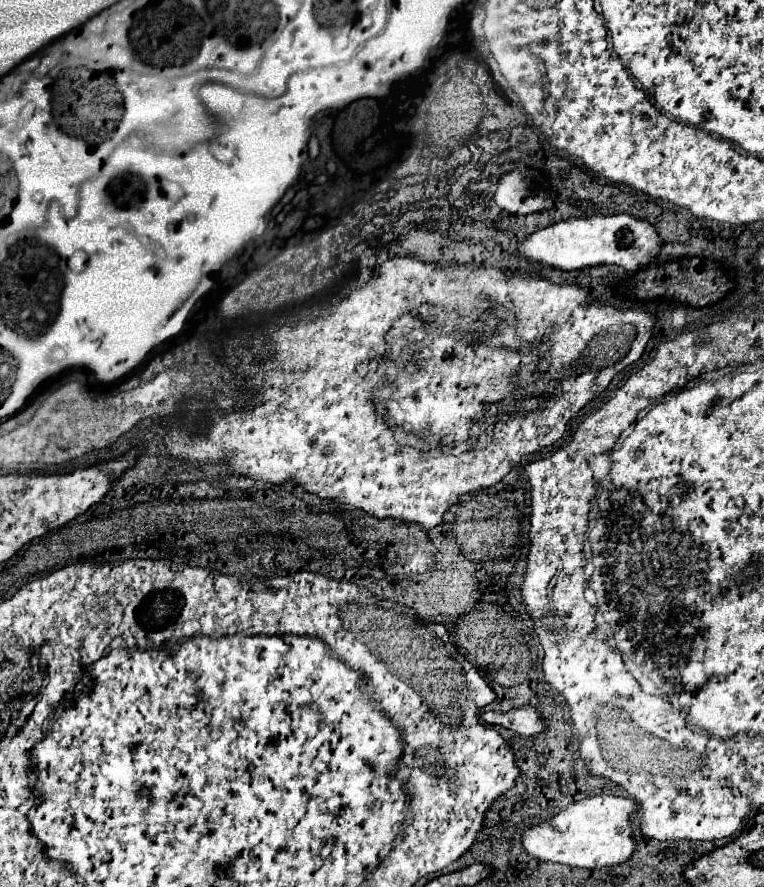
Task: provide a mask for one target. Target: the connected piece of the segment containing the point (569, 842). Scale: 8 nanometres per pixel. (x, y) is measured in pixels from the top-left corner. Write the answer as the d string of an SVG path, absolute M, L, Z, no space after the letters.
M597 795L577 801L563 809L559 815L551 817L545 823L539 823L525 831L523 847L529 855L541 861L565 863L571 867L611 867L621 865L631 859L635 851L635 839L631 829L631 815L637 811L635 801L615 797L615 795Z

